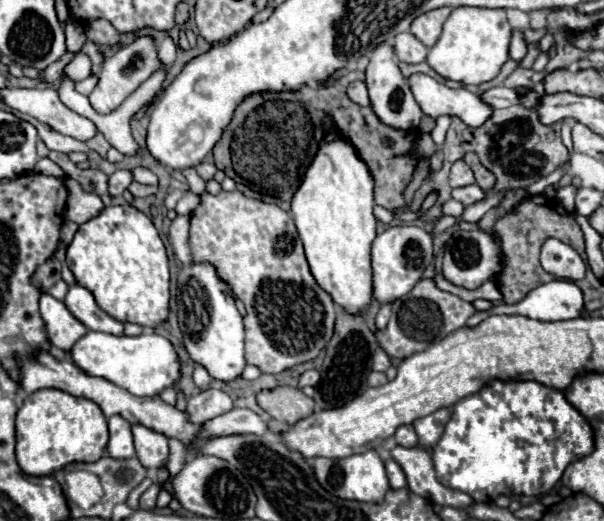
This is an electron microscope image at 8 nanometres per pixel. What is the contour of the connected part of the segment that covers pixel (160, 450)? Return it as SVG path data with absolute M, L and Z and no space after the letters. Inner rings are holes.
M132 424L136 458L144 468L160 468L168 460L168 438L160 432L152 432L152 428L144 428L144 424Z

